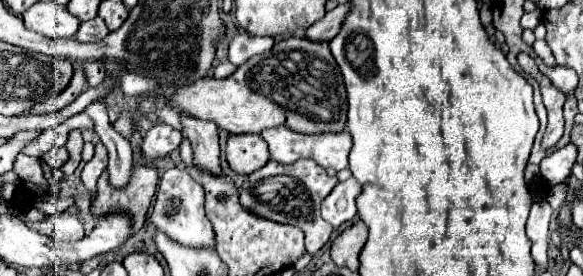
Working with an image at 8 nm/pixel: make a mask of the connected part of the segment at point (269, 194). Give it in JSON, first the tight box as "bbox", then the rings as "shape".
{"bbox":[239,159,337,255],"shape":[[[269,159],[265,167],[257,169],[243,181],[239,189],[239,201],[243,209],[247,209],[257,217],[271,219],[275,223],[297,225],[299,229],[303,229],[305,249],[307,253],[315,255],[329,241],[333,233],[333,227],[325,223],[325,219],[321,217],[319,207],[335,185],[337,177],[329,177],[327,171],[321,165],[317,165],[313,159],[299,159],[291,165],[281,165]]]}

